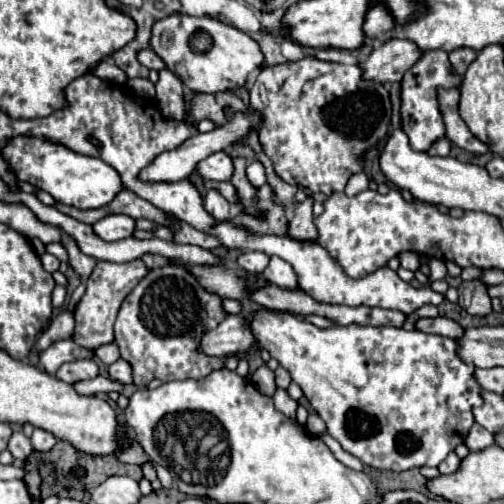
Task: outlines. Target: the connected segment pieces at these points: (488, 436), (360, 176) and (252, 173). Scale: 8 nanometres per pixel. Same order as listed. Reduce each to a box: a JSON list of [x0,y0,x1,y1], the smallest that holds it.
[[464,423,494,451],[344,173,368,197],[246,161,266,187]]

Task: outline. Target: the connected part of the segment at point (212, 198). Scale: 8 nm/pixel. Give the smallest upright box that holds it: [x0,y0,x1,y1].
[204,191,230,221]

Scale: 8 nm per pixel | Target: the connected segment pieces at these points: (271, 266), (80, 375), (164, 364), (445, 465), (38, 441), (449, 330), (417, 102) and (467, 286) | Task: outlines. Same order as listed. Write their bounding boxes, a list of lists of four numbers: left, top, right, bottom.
[[262,257,298,289],[56,359,100,383],[114,265,226,387],[438,453,460,473],[32,429,56,451],[414,317,462,337],[400,51,462,151],[458,279,492,317]]

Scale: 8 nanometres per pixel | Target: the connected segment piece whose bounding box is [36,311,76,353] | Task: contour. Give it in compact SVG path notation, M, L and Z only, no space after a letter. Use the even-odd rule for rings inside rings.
M64 311L58 317L54 317L36 343L38 353L42 353L46 347L50 347L58 339L70 339L74 333L74 323L76 321L74 321L74 315L70 311Z

